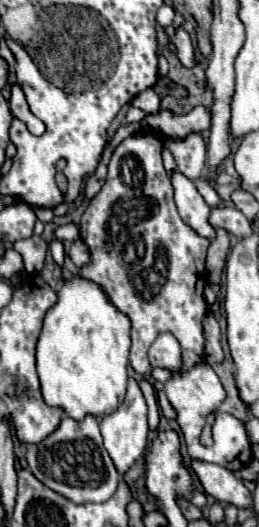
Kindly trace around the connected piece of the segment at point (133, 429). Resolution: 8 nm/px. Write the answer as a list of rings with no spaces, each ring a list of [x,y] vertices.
[[[133,378],[129,380],[127,396],[125,396],[123,404],[113,414],[109,414],[109,418],[101,418],[99,428],[101,428],[101,436],[103,436],[103,446],[109,452],[117,472],[121,476],[127,474],[131,470],[131,466],[139,458],[143,458],[145,444],[147,444],[147,434],[149,434],[149,428],[147,428],[147,404],[145,404],[145,398],[143,398],[143,392],[141,392],[139,384]]]

